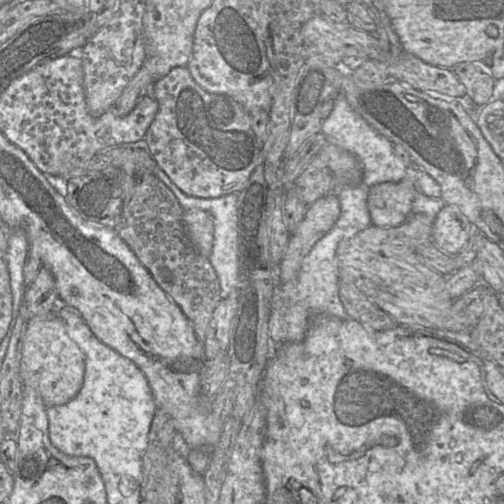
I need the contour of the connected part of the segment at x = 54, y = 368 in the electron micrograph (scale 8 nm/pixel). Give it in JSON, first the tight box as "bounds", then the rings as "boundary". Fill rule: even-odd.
{"bounds":[20,313,84,407],"boundary":[[[43,313],[30,319],[24,335],[20,361],[23,386],[36,390],[45,407],[59,406],[78,394],[83,385],[84,372],[84,355],[69,337],[63,321],[56,313]]]}

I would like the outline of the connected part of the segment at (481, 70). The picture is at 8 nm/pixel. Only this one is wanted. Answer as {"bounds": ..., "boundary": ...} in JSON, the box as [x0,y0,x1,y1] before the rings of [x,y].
{"bounds":[453,63,495,105],"boundary":[[[461,63],[453,72],[466,88],[466,96],[475,105],[486,104],[493,95],[495,79],[489,71],[479,64]]]}

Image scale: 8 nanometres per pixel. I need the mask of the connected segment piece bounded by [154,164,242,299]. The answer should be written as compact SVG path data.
M158 167L154 169L154 175L167 187L177 198L181 207L186 209L201 209L209 212L214 220L214 241L209 260L213 266L221 288L221 299L227 298L232 293L241 290L242 274L239 258L239 226L238 226L238 196L239 193L231 193L218 198L198 198L183 193Z

